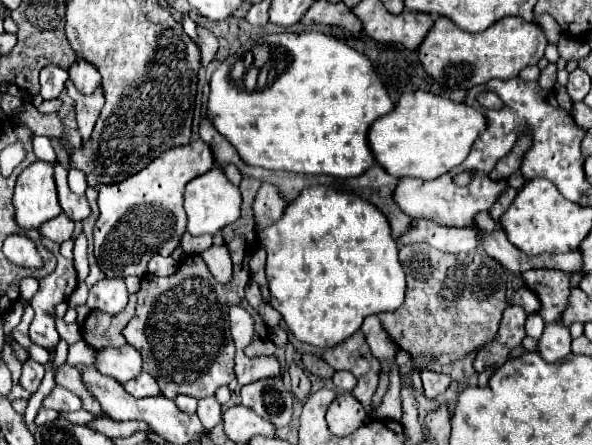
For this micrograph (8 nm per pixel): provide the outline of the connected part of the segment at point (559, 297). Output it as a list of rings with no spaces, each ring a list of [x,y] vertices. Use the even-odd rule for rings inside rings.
[[[527,270],[523,272],[525,286],[537,292],[541,300],[539,316],[545,324],[559,322],[561,312],[567,310],[567,298],[571,292],[571,278],[559,270]]]

